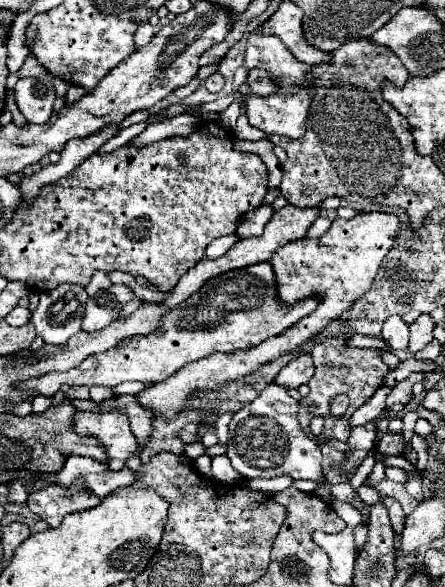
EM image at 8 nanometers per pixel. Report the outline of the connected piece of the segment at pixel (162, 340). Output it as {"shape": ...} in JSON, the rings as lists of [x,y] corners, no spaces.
{"shape":[[[269,262],[237,268],[209,280],[201,292],[197,292],[197,296],[191,296],[177,312],[171,312],[165,318],[165,324],[161,324],[159,332],[121,340],[117,346],[85,358],[77,368],[67,372],[49,372],[37,380],[25,380],[25,384],[19,384],[19,388],[25,388],[25,392],[33,392],[35,396],[53,396],[63,384],[99,384],[113,388],[127,380],[139,380],[145,384],[163,382],[185,364],[201,360],[213,352],[233,352],[257,346],[309,316],[317,306],[317,296],[309,296],[291,306],[281,304],[277,298],[275,272]]]}

